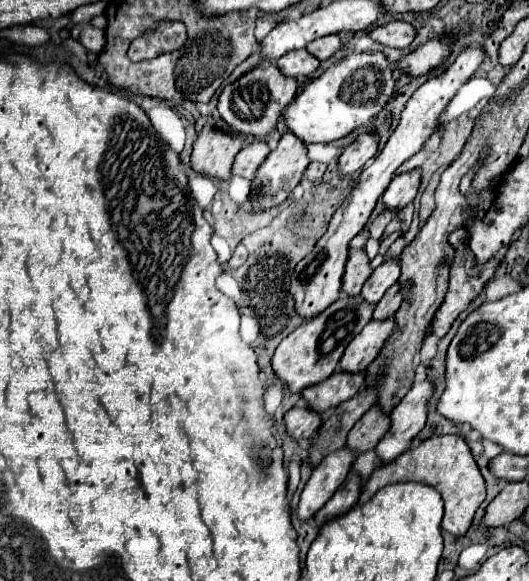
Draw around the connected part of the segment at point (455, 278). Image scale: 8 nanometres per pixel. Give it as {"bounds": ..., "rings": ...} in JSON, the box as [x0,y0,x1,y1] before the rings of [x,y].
{"bounds":[430,227,498,339],"rings":[[[464,227],[456,229],[452,235],[450,235],[450,241],[448,241],[452,247],[454,247],[454,257],[452,257],[452,263],[450,263],[450,279],[448,279],[448,291],[446,291],[446,297],[440,305],[440,309],[436,311],[434,315],[434,321],[432,321],[432,327],[430,327],[430,333],[436,335],[438,339],[442,339],[448,329],[452,327],[454,319],[458,317],[460,311],[464,311],[468,307],[468,303],[484,289],[484,285],[494,277],[494,271],[498,267],[498,259],[492,259],[484,265],[478,265],[474,263],[474,255],[472,251],[468,249],[468,231]]]}

